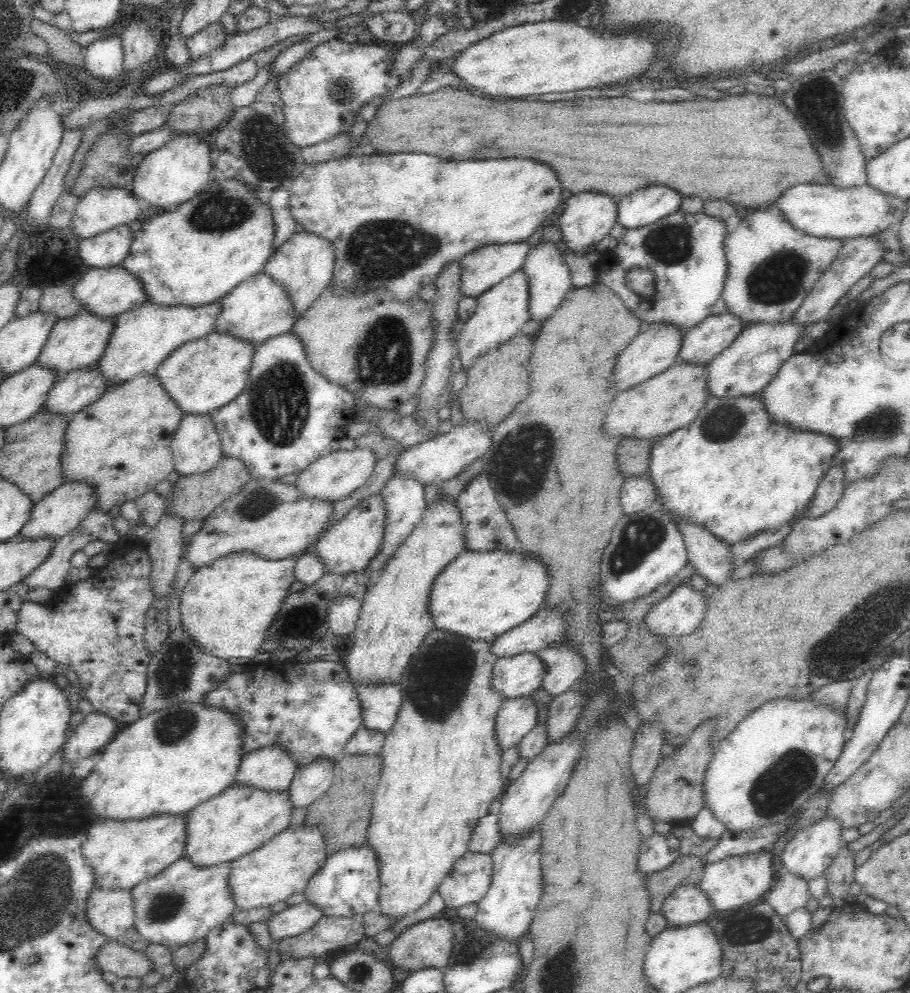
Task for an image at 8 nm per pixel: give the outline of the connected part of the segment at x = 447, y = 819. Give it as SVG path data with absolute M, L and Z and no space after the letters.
M432 630L424 638L420 650L412 656L411 661L406 666L406 670L404 670L402 682L399 684L402 704L392 728L385 736L386 741L381 754L383 768L380 780L373 791L370 824L368 824L366 840L364 840L364 845L374 851L374 857L378 861L380 891L376 911L381 915L388 916L389 919L398 921L405 916L415 913L429 902L436 892L439 892L440 884L442 884L444 877L448 876L453 864L468 852L469 840L476 824L478 824L479 818L488 814L488 806L503 794L503 790L507 785L507 781L500 777L499 769L503 750L497 744L496 735L494 735L496 712L498 712L503 702L502 697L491 690L492 670L497 657L489 652L489 646L489 642L469 640L468 638L449 634L446 631Z

